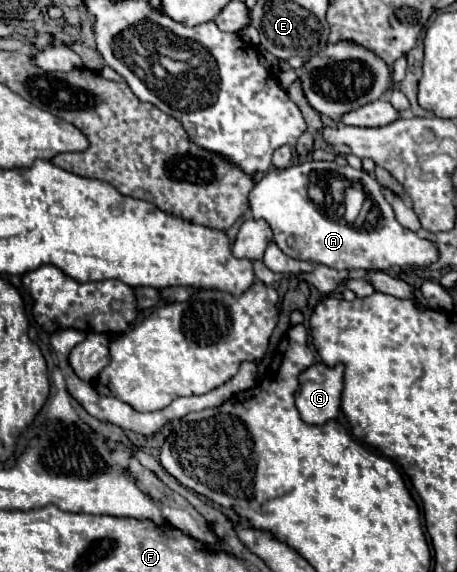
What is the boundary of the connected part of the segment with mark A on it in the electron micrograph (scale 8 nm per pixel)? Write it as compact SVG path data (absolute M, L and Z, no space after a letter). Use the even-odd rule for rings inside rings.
M304 162L290 166L286 170L272 170L262 180L256 182L250 196L250 214L252 218L268 220L274 242L282 252L294 256L296 260L310 260L314 264L326 264L336 270L388 270L392 266L426 266L438 258L438 250L434 244L416 232L404 228L396 216L392 206L386 202L380 184L370 172L354 170L350 166L338 166L336 162ZM330 172L342 172L342 176L350 176L350 180L362 180L364 190L376 194L376 206L380 210L380 218L370 228L350 226L344 218L336 218L332 210L326 210L326 198L322 194L322 176ZM306 184L320 184L320 188L306 188Z

